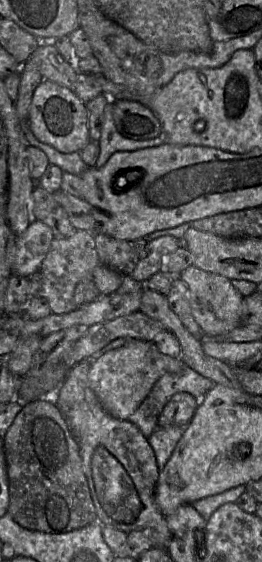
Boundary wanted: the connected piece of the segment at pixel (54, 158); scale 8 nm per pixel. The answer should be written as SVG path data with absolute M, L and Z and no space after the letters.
M21 122L22 130L28 146L42 150L48 157L49 163L62 169L63 172L80 176L87 168L79 152L62 153L54 147L38 141L29 129L28 122Z

